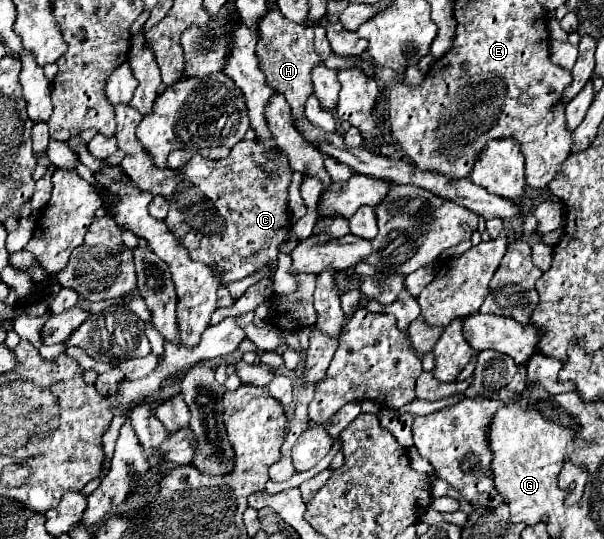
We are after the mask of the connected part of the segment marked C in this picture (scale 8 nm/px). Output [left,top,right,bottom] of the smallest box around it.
[115,104,291,284]

